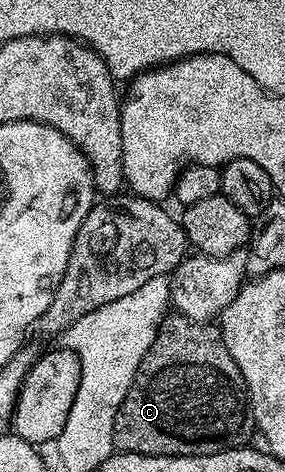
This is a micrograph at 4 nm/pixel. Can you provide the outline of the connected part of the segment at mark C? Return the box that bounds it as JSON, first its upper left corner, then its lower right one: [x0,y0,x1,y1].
[113,313,253,455]

